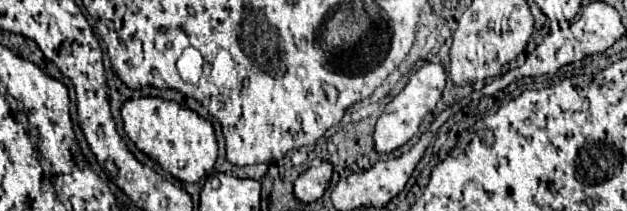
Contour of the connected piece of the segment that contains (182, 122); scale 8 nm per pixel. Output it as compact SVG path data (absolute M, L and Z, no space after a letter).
M130 98L122 104L122 122L124 132L134 142L134 146L144 152L150 160L158 162L160 168L180 182L194 184L202 176L212 174L218 146L214 128L210 122L200 118L196 112L178 106L176 102L168 102L162 98Z

